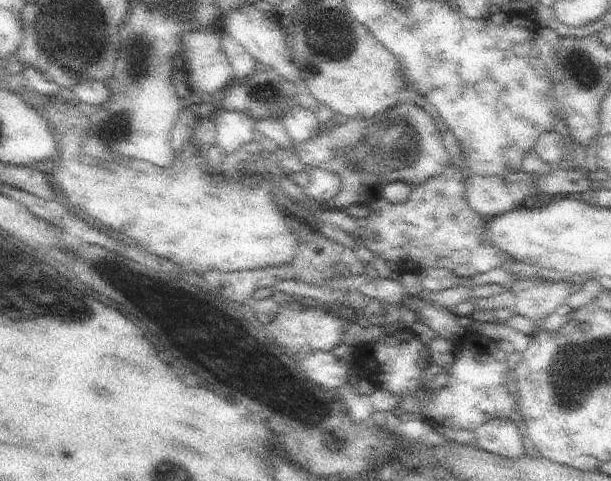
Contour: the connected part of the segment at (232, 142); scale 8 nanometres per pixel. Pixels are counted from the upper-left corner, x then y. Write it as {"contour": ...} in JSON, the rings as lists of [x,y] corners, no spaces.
{"contour":[[[224,110],[217,117],[217,141],[214,150],[222,150],[225,156],[233,155],[235,151],[259,137],[257,122],[249,113]]]}

